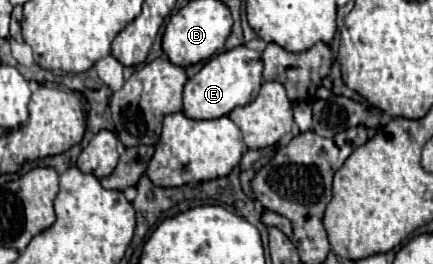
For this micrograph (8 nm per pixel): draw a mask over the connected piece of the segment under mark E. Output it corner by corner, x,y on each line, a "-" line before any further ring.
239,45
235,49
211,57
203,65
203,69
185,83
183,113
191,119
217,119
229,115
235,107
247,105
257,97
259,87
263,83
261,71
263,71
261,53
245,45

